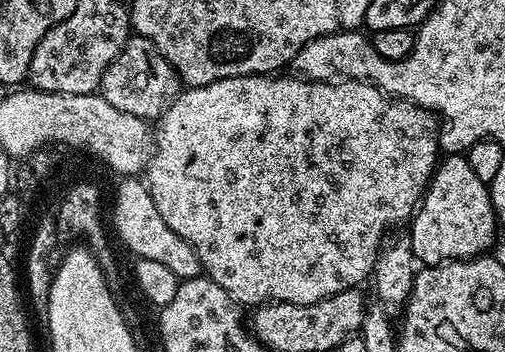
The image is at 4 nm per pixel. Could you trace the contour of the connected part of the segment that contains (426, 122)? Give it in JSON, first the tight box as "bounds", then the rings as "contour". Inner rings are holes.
{"bounds":[145,74,441,306],"contour":[[[252,74],[221,78],[217,82],[209,82],[209,86],[184,87],[158,117],[153,132],[153,151],[145,169],[145,183],[151,189],[157,214],[165,218],[173,234],[181,234],[181,238],[193,246],[205,275],[243,306],[268,302],[312,304],[333,294],[341,294],[341,290],[359,288],[362,280],[374,273],[379,249],[389,236],[387,231],[398,224],[406,225],[415,215],[441,156],[436,117],[418,104],[389,96],[366,80],[343,78],[338,81],[340,84],[331,84],[335,82],[309,80],[295,74],[283,75],[287,74]]]}

